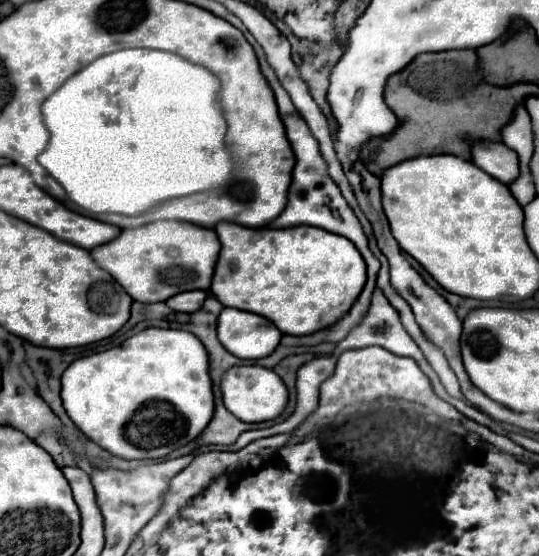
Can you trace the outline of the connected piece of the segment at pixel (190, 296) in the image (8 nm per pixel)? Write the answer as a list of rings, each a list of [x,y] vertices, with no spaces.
[[[185,291],[179,295],[173,295],[171,299],[167,299],[165,303],[173,309],[173,311],[181,311],[181,313],[195,313],[203,307],[203,301],[207,297],[207,291]]]

